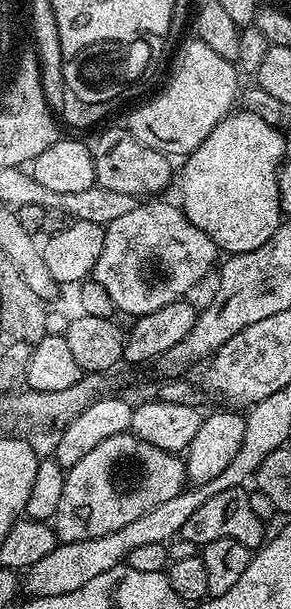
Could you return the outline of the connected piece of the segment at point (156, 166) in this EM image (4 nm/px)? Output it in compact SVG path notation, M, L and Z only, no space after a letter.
M126 126L105 129L93 143L91 153L96 185L105 190L117 190L117 194L129 194L136 198L155 198L170 180L172 183L172 157L161 150L153 150L153 146L145 146L145 142L138 140Z

